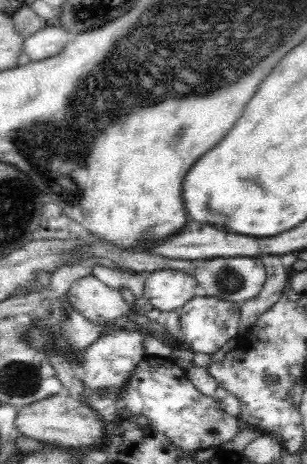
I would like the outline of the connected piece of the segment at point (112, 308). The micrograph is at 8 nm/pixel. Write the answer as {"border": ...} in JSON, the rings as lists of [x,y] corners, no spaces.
{"border":[[[93,274],[77,279],[66,293],[73,309],[93,324],[108,322],[131,313],[121,292],[107,287]]]}

